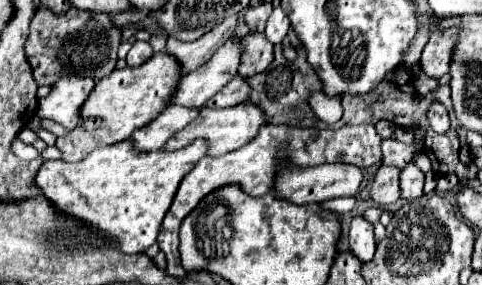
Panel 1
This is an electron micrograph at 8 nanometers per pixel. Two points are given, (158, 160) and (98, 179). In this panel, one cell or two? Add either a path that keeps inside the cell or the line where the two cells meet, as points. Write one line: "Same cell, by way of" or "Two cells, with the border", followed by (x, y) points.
Same cell, by way of (121, 171)

